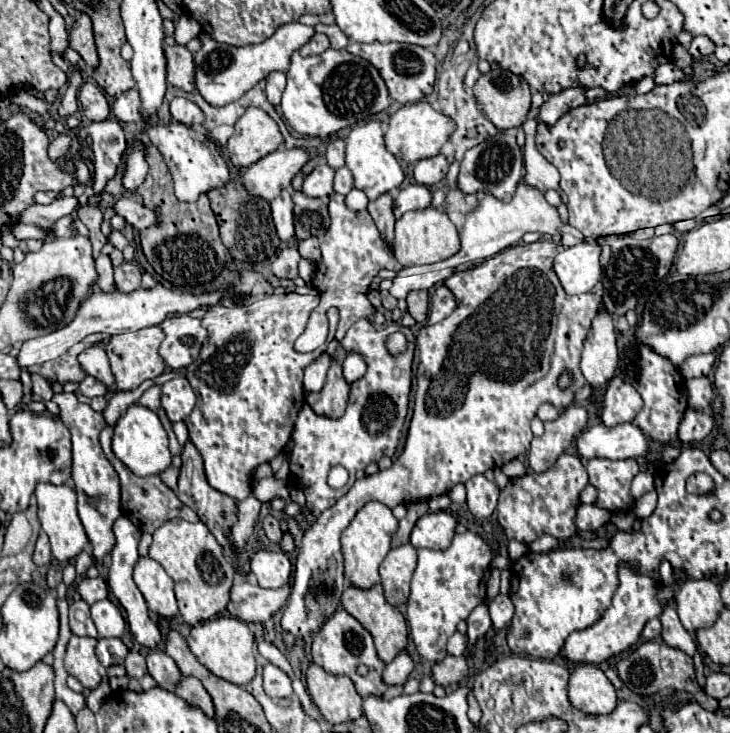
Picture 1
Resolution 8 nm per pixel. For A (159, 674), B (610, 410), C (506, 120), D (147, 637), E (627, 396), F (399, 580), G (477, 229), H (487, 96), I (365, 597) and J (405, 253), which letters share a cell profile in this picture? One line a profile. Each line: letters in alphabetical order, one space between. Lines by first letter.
A
B E
C H
D
F
G
I
J

